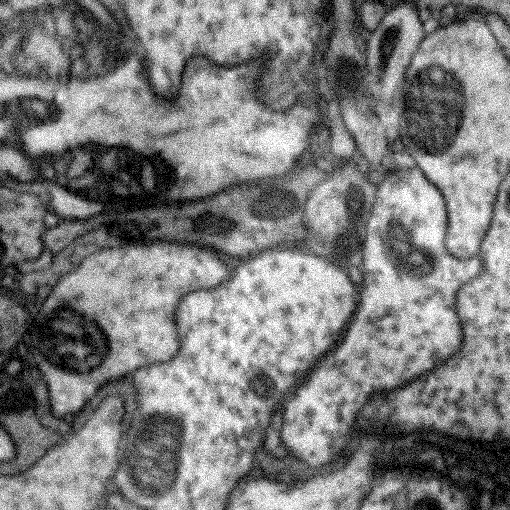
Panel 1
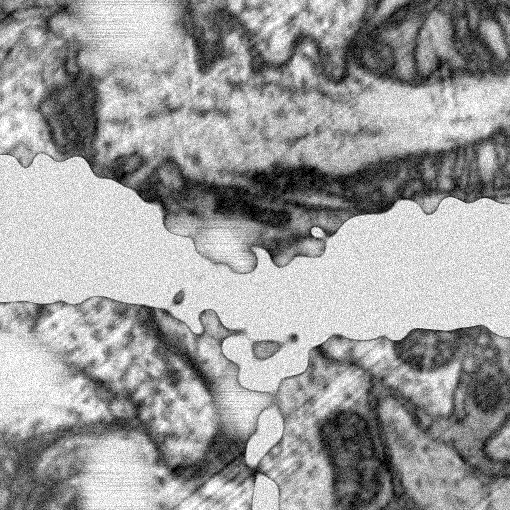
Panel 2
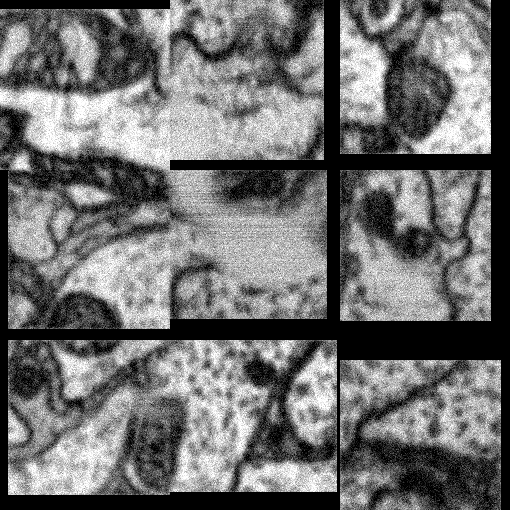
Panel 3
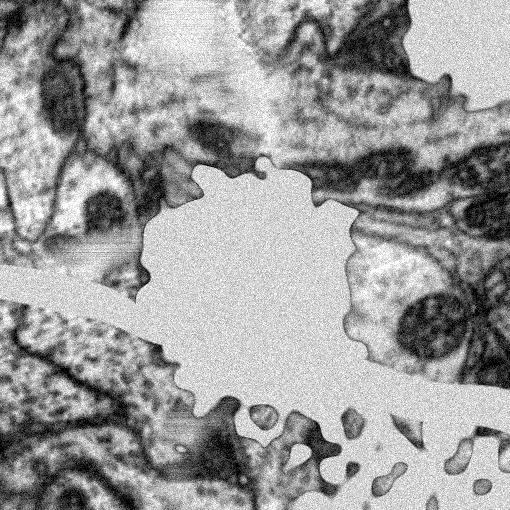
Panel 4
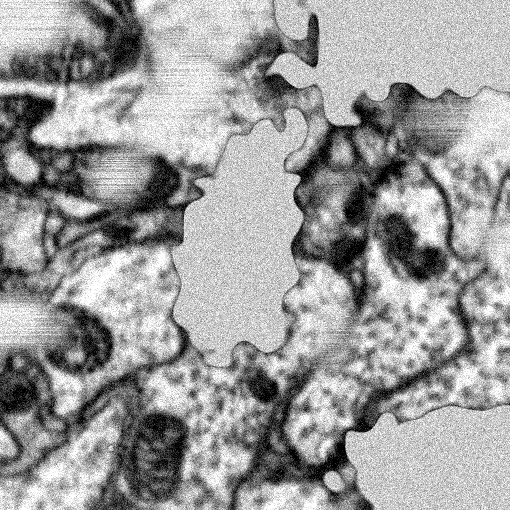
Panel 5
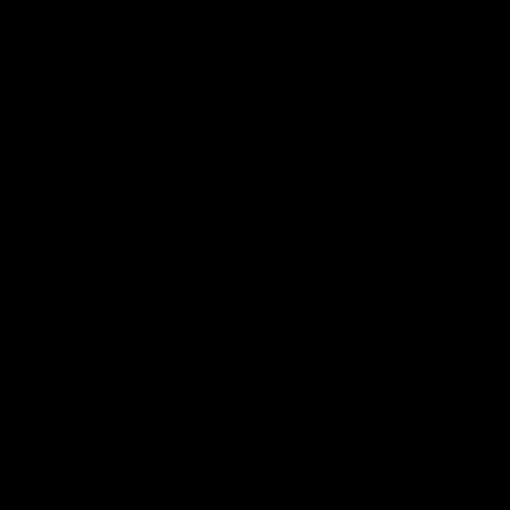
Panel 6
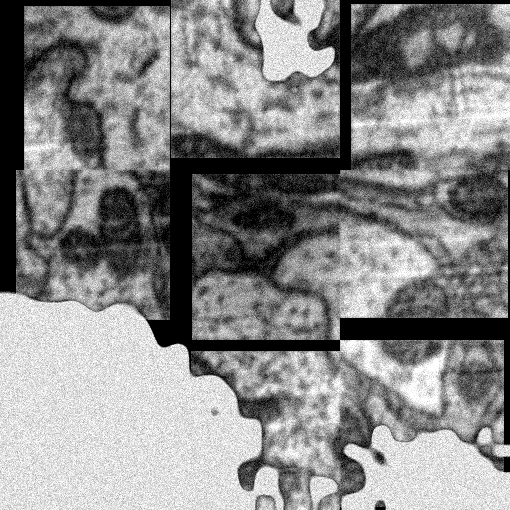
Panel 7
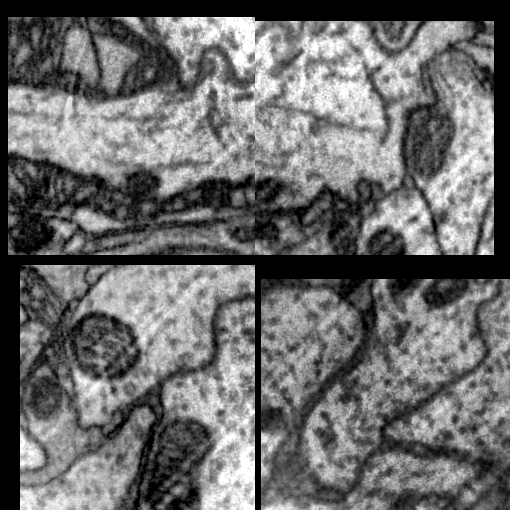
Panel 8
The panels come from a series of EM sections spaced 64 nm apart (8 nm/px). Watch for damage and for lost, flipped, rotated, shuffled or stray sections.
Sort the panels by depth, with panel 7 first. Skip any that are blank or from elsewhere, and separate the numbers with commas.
7, 4, 8, 2, 3, 5, 1

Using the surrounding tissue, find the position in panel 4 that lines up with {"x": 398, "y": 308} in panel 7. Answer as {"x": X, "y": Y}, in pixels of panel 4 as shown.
{"x": 410, "y": 320}

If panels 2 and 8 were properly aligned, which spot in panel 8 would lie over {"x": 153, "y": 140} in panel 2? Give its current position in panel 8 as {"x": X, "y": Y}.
{"x": 340, "y": 161}

